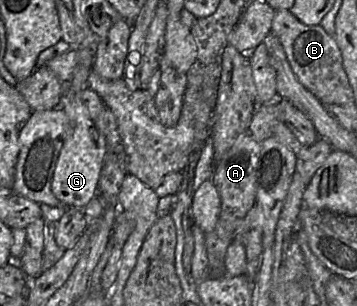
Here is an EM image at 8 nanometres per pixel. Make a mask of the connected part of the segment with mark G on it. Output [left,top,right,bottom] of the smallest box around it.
[51,93,107,208]

